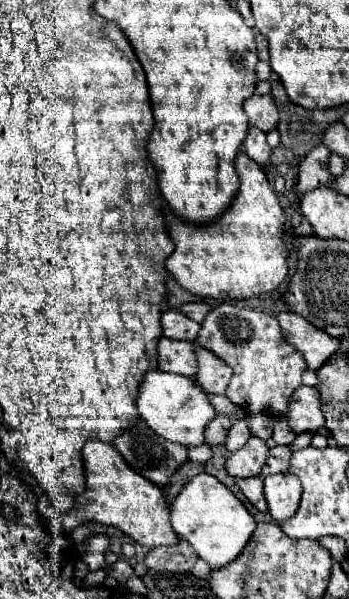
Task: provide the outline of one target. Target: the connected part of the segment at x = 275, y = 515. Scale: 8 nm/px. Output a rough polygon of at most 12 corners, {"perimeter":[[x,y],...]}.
{"perimeter":[[289,472],[265,478],[265,500],[275,522],[289,520],[301,484]]}

